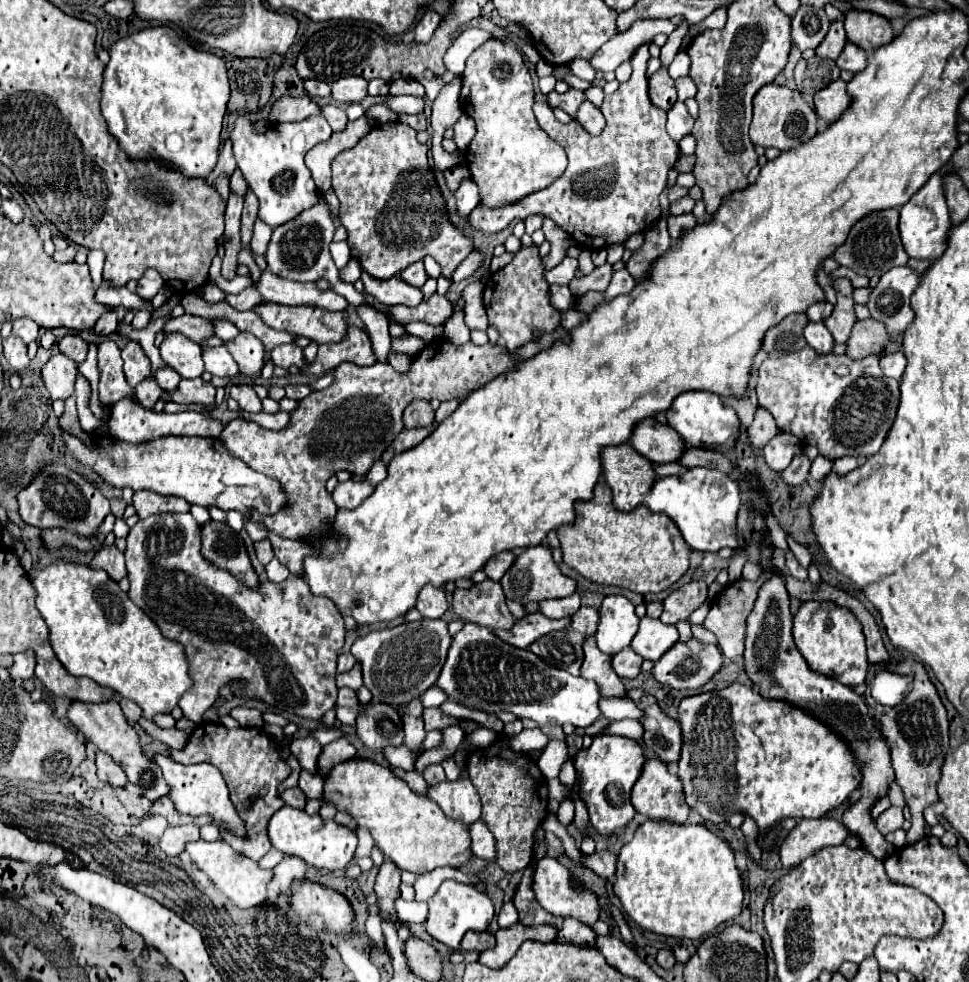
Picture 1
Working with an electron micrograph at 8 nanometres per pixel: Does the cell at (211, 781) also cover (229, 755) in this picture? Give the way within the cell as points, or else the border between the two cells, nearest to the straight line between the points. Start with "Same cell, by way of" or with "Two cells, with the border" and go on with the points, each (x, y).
Two cells, with the border (170, 756), (177, 763), (185, 765), (210, 763), (219, 769), (227, 784), (232, 804), (238, 811), (240, 820), (243, 820), (244, 825)

